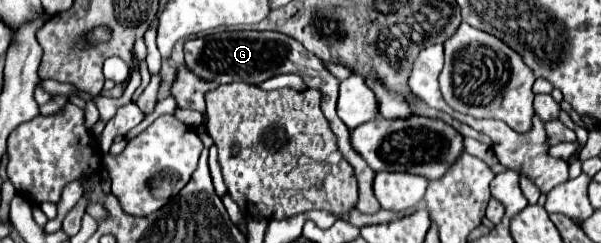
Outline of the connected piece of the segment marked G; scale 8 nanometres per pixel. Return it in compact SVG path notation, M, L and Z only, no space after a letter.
M223 31L223 33L213 33L209 37L201 37L201 39L191 39L185 43L183 47L185 51L185 63L191 67L191 71L195 71L201 79L211 79L217 83L233 83L233 81L245 81L245 83L261 83L263 79L269 79L273 75L279 73L295 73L299 75L307 87L317 89L321 93L321 109L325 119L329 121L331 131L337 137L337 149L339 153L349 161L349 165L355 171L357 183L359 183L359 201L357 201L357 209L361 213L375 213L379 211L379 203L371 191L371 183L375 177L375 171L371 171L371 167L367 167L367 163L363 159L359 159L359 155L355 155L355 151L351 151L349 145L349 129L343 127L343 123L339 123L339 117L335 115L335 95L339 91L339 79L335 79L325 67L323 63L311 55L303 45L299 45L295 39L291 39L289 35L283 33L271 33L271 31Z

